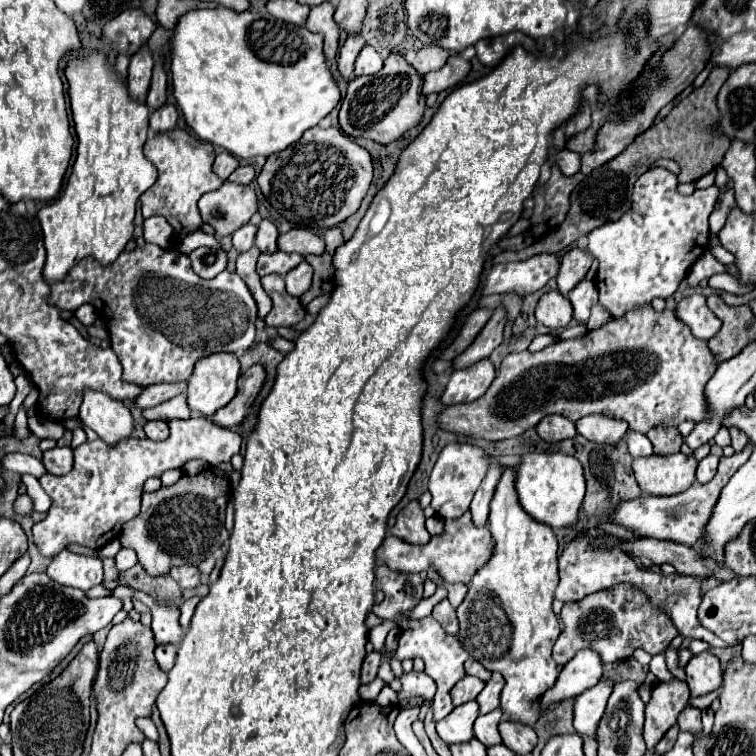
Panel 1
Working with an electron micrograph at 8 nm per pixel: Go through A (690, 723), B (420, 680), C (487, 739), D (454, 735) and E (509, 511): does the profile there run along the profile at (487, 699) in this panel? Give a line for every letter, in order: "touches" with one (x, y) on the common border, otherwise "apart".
A: apart
B: apart
C: touches (490, 711)
D: touches (478, 706)
E: touches (504, 685)

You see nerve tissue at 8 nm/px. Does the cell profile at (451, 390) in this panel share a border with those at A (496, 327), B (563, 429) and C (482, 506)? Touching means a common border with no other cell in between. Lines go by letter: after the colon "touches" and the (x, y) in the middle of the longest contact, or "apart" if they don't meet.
A: touches (471, 364)
B: apart
C: apart

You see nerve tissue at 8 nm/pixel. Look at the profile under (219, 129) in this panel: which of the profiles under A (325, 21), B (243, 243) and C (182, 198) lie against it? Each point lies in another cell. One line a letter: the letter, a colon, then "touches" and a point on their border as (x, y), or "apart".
A: touches (322, 41)
B: apart
C: touches (204, 140)

